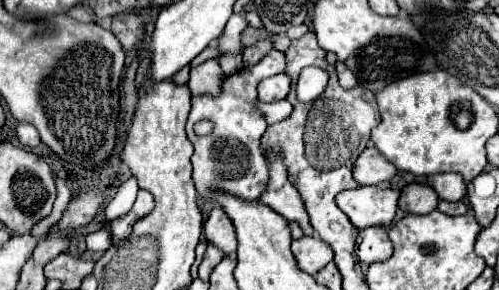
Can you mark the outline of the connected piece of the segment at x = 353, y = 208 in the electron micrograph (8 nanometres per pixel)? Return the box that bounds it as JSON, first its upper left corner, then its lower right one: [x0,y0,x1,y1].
[336,187,400,229]

